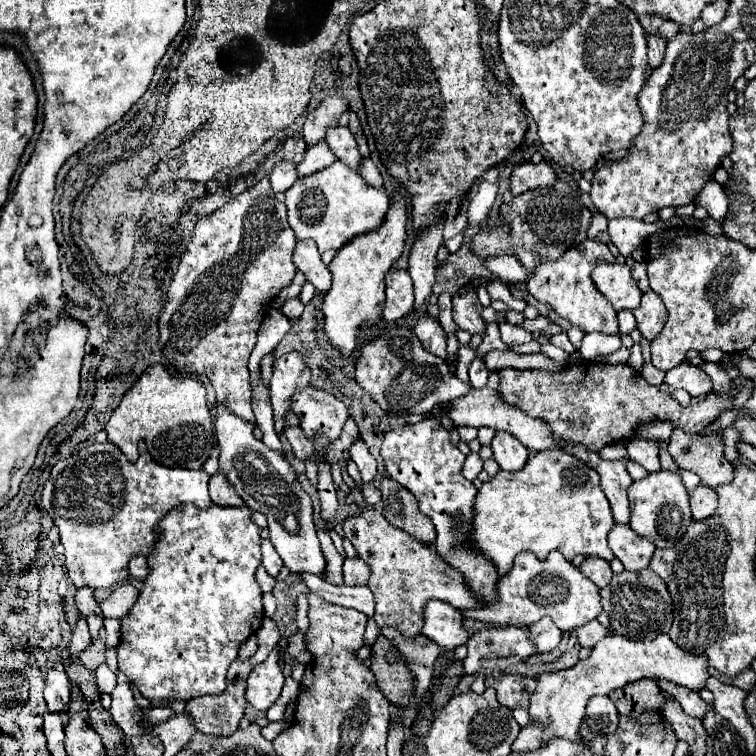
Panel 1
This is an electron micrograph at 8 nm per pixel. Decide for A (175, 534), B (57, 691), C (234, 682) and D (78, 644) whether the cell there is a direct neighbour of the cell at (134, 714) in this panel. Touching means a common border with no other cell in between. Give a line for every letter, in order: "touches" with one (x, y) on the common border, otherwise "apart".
A: touches (125, 674)
B: apart
C: apart
D: apart

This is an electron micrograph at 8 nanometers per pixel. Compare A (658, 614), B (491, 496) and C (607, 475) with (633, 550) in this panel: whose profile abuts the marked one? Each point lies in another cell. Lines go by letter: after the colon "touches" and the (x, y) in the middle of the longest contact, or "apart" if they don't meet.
A: touches (635, 571)
B: touches (608, 543)
C: touches (621, 523)

